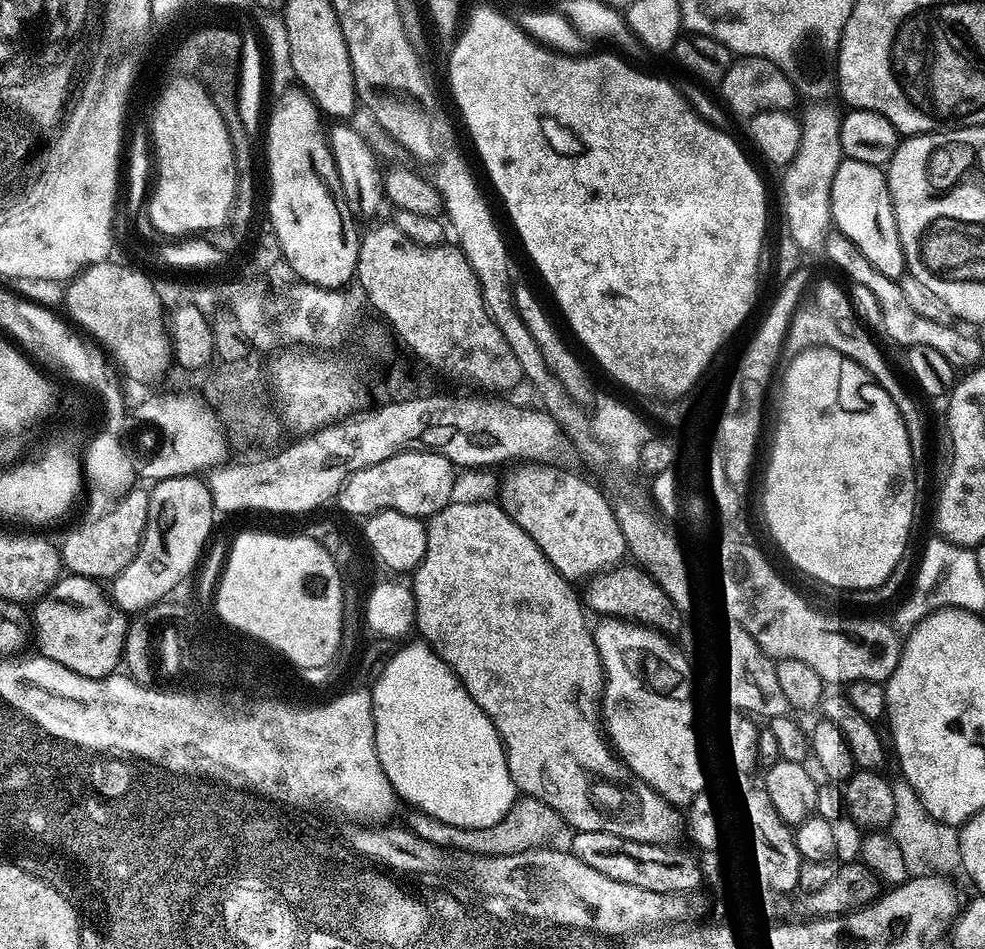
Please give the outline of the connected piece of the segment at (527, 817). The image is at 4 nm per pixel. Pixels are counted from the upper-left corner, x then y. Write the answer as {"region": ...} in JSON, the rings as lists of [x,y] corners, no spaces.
{"region":[[[524,796],[518,798],[506,810],[506,814],[494,826],[482,826],[481,828],[459,828],[450,826],[438,818],[428,816],[425,812],[416,810],[411,813],[413,816],[406,821],[407,827],[419,838],[424,838],[426,842],[433,843],[443,850],[454,852],[470,852],[480,856],[498,856],[509,858],[508,856],[520,856],[523,852],[535,853],[545,846],[551,845],[552,839],[559,834],[562,829],[560,815],[554,810],[550,810],[544,802],[538,802]]]}

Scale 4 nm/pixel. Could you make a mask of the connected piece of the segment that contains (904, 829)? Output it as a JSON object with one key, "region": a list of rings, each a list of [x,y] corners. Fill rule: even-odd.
{"region":[[[905,780],[893,783],[895,790],[895,817],[890,825],[890,835],[899,844],[903,865],[909,877],[945,875],[961,867],[960,833],[951,824],[946,824],[924,808],[922,800]]]}

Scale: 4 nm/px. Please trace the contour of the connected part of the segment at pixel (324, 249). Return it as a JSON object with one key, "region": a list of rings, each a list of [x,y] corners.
{"region":[[[299,87],[292,88],[289,92],[284,92],[276,100],[276,105],[272,108],[272,113],[267,113],[266,116],[266,128],[268,124],[268,216],[270,221],[270,227],[274,234],[277,235],[277,240],[281,244],[281,254],[283,256],[283,263],[289,264],[292,267],[292,272],[296,275],[297,281],[305,284],[313,284],[319,288],[334,288],[337,290],[343,289],[343,284],[353,283],[356,274],[356,263],[358,262],[358,254],[360,253],[360,242],[362,239],[361,233],[356,233],[357,221],[354,219],[352,212],[348,209],[348,203],[344,201],[344,195],[342,194],[342,186],[340,185],[340,179],[338,178],[338,170],[336,169],[336,163],[332,157],[332,151],[328,145],[328,138],[326,135],[326,124],[322,119],[322,113],[319,108],[316,107],[311,96],[307,92],[301,90]]]}

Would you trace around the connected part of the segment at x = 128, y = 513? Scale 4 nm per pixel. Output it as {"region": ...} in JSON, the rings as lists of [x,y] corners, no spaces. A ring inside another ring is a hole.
{"region":[[[135,486],[118,502],[113,503],[104,515],[96,520],[89,519],[81,528],[68,532],[64,541],[59,541],[63,567],[73,576],[88,576],[97,582],[111,581],[134,558],[140,540],[144,536],[144,517],[148,507],[149,489]]]}

